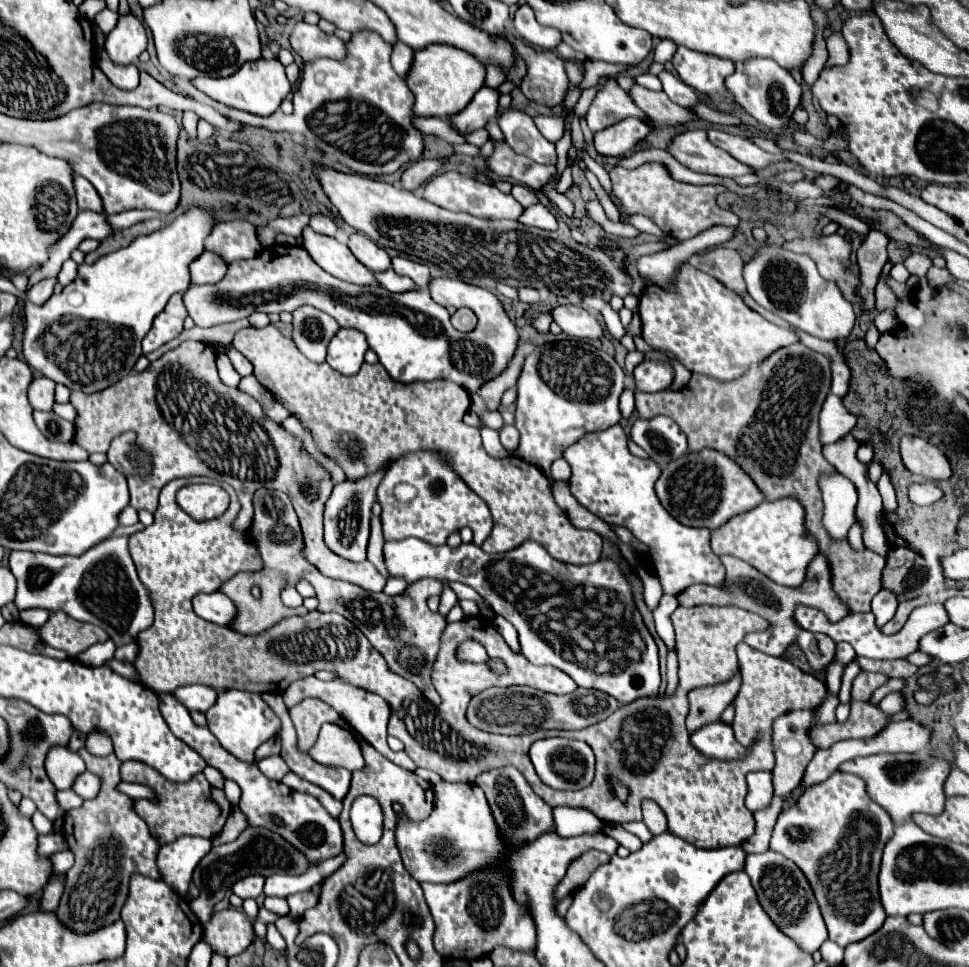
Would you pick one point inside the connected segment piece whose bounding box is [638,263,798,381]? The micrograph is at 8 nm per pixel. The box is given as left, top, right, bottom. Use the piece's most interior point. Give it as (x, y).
(708, 328)

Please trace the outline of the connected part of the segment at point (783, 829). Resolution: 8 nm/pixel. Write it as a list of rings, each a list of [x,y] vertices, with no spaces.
[[[832,773],[824,783],[804,791],[794,807],[778,815],[770,849],[792,859],[808,877],[822,909],[830,939],[842,949],[876,933],[886,913],[878,895],[882,849],[894,833],[894,823],[874,803],[858,775]]]

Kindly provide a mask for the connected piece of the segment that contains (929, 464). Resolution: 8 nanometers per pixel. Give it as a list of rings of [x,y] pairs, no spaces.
[[[904,435],[900,441],[902,461],[908,471],[932,481],[942,481],[952,475],[946,455],[932,443],[916,435]]]

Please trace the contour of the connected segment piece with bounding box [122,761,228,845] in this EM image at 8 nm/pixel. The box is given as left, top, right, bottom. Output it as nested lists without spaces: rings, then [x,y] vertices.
[[[128,761],[128,763],[122,763],[122,779],[130,781],[130,783],[148,785],[156,791],[158,803],[136,801],[136,811],[140,813],[140,817],[144,817],[144,821],[148,823],[152,835],[160,841],[160,845],[172,843],[182,835],[198,835],[198,837],[212,839],[216,833],[222,831],[222,827],[226,823],[228,815],[226,815],[226,811],[220,809],[220,805],[218,805],[220,801],[216,799],[218,793],[206,781],[204,773],[194,775],[188,783],[168,783],[168,779],[164,779],[158,771],[152,771],[152,767],[148,767],[144,763]]]

